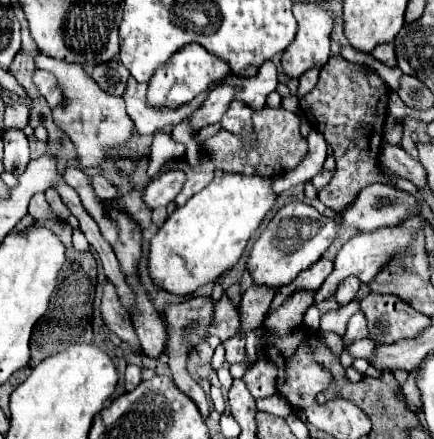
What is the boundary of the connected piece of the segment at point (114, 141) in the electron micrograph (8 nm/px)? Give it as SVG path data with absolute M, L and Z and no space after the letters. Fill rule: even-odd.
M40 51L36 53L34 63L38 69L50 71L64 91L64 103L53 109L52 115L55 124L72 139L82 167L96 167L108 159L108 153L112 149L128 145L134 133L134 121L128 117L124 109L122 97L104 93L96 85L96 81L92 81L92 77L82 69L82 65L66 63L62 59L52 59Z

